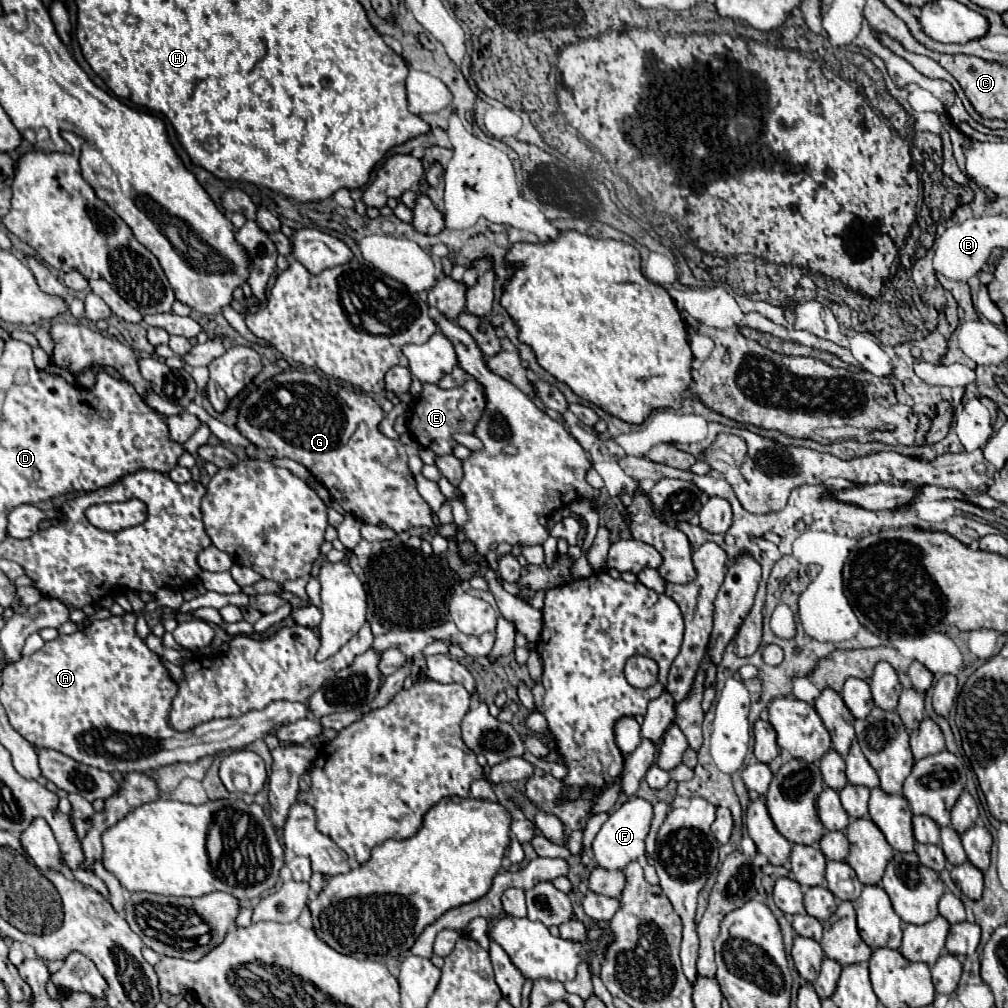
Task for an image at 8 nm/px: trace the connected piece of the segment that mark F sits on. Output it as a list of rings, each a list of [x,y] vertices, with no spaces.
[[[629,797],[619,809],[609,813],[609,819],[603,823],[601,831],[593,839],[593,857],[595,863],[607,871],[623,871],[631,861],[637,861],[645,855],[645,837],[653,819],[653,805],[639,797]]]

